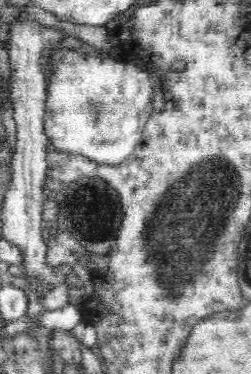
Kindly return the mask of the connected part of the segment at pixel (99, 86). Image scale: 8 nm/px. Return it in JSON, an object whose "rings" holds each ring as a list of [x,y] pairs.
{"rings":[[[55,51],[55,77],[49,83],[44,133],[51,147],[82,155],[93,162],[117,165],[127,159],[143,138],[153,108],[154,81],[148,71],[107,55]]]}

